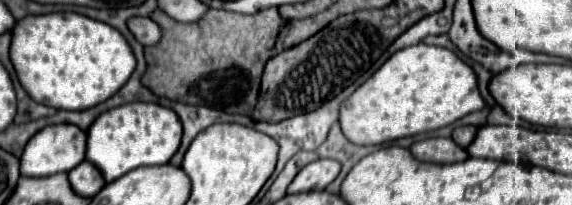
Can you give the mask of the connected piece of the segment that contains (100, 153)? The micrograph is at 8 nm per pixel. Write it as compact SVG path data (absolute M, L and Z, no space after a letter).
M133 102L103 112L87 130L85 160L95 164L105 182L113 182L139 166L167 164L181 144L181 122L177 114L153 102Z

